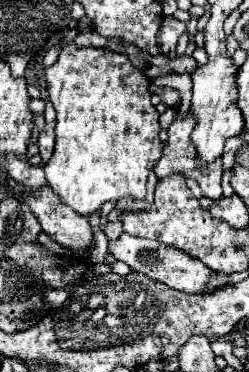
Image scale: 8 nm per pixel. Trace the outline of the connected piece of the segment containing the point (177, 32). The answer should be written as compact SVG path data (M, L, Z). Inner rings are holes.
M164 17L162 25L160 25L160 33L158 33L160 53L168 55L168 59L174 59L176 57L176 43L184 31L186 31L186 23L182 23L174 17Z

